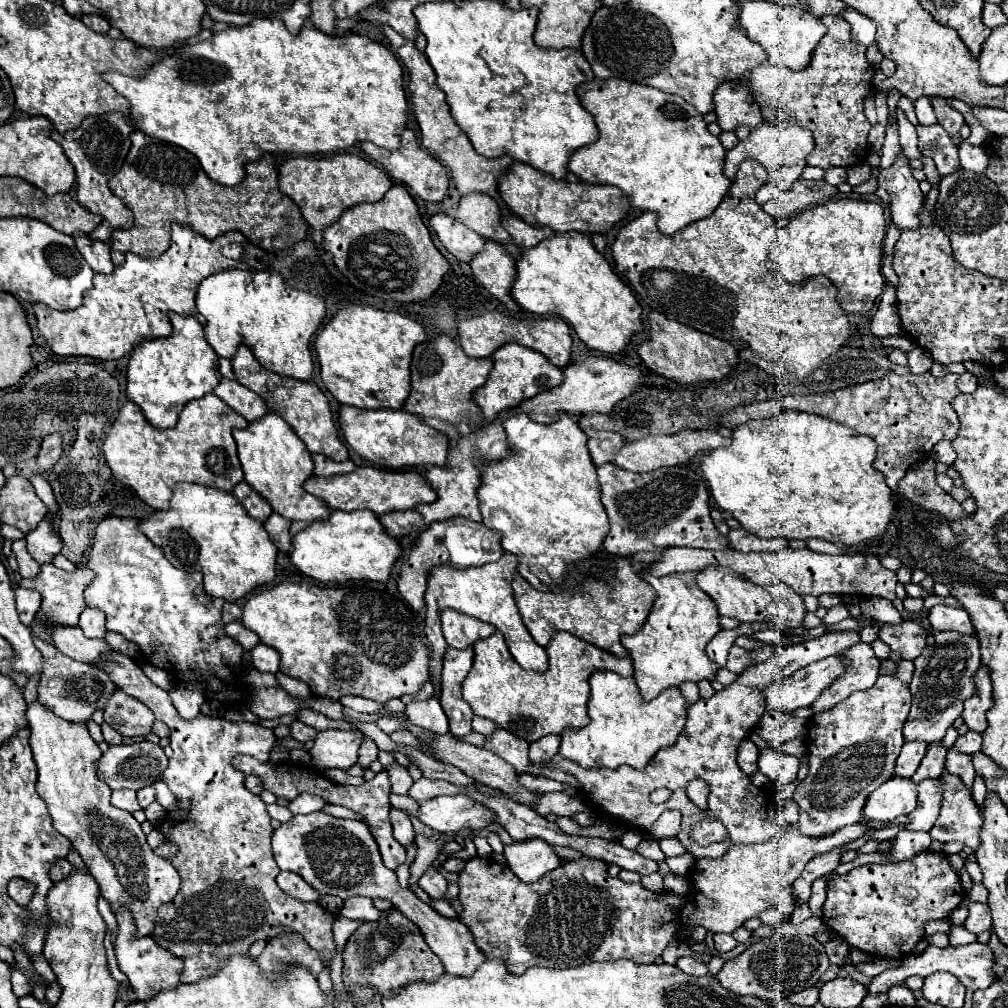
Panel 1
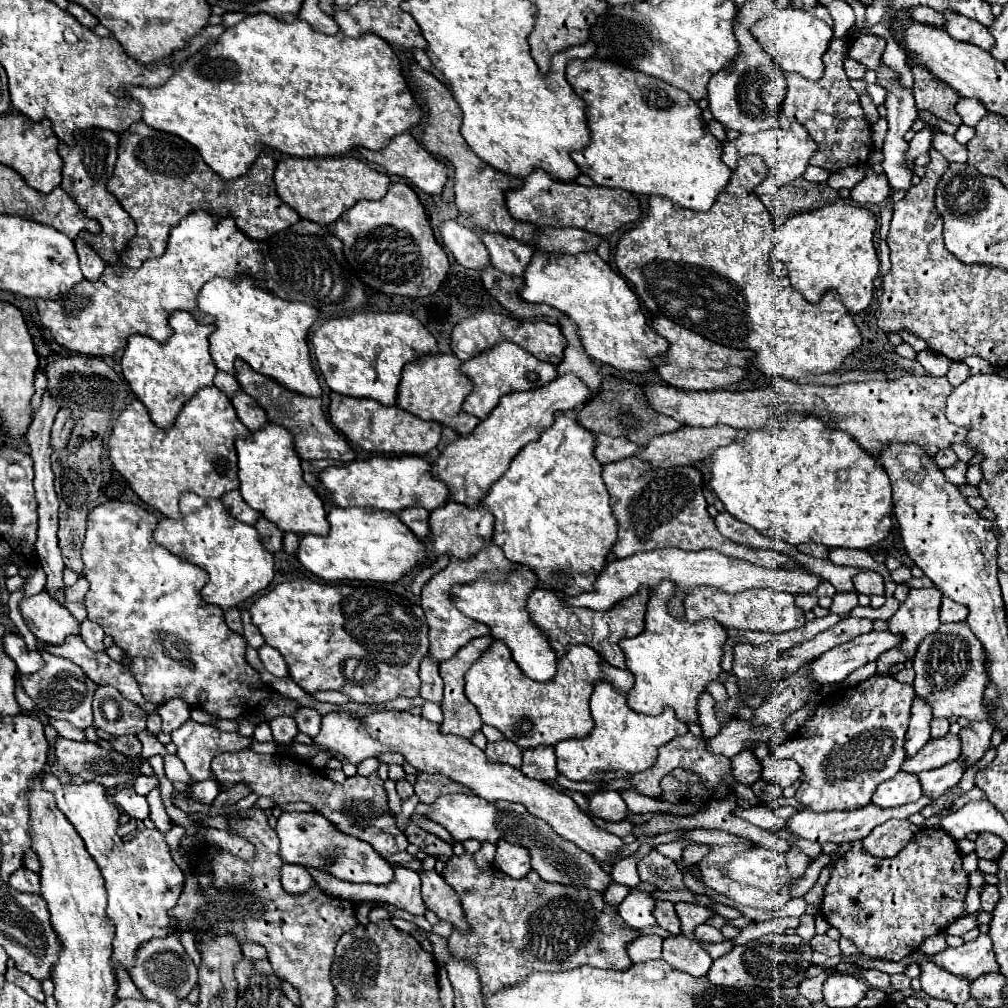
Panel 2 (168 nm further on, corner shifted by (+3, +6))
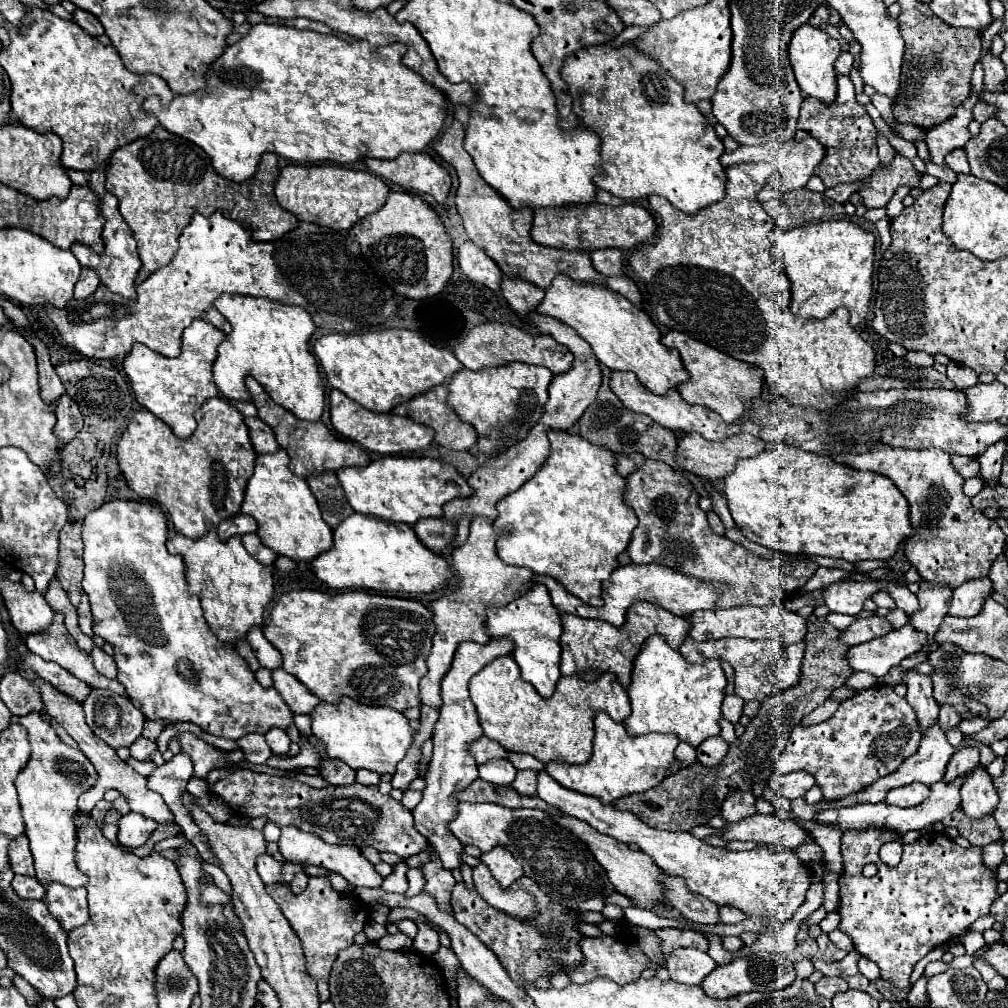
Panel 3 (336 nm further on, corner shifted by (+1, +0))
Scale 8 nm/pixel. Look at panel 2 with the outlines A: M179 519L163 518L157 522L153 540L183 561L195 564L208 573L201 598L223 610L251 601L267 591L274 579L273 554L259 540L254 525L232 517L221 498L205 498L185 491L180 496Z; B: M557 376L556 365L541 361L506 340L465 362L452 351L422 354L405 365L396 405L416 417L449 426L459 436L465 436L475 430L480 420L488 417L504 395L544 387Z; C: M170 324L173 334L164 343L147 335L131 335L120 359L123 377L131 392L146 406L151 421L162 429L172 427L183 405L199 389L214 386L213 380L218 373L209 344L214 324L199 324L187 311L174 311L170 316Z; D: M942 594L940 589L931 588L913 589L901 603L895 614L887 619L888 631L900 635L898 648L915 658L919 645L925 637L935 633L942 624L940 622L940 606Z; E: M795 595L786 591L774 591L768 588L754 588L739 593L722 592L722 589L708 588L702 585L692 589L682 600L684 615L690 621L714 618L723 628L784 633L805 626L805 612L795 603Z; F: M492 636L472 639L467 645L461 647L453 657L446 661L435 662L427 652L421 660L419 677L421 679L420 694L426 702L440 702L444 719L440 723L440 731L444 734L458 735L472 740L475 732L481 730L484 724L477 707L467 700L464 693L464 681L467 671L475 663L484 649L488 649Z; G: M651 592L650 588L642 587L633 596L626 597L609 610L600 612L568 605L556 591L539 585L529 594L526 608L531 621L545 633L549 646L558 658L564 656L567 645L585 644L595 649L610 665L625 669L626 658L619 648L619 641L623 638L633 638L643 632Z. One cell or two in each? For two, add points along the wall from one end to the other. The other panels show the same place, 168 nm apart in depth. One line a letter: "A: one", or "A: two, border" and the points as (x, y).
A: one
B: two, border (464, 362), (460, 371), (472, 383), (472, 388), (466, 394), (462, 408), (479, 420)
C: one
D: one
E: one
F: two, border (440, 662), (438, 665), (439, 674), (443, 682), (443, 692), (440, 701)
G: one

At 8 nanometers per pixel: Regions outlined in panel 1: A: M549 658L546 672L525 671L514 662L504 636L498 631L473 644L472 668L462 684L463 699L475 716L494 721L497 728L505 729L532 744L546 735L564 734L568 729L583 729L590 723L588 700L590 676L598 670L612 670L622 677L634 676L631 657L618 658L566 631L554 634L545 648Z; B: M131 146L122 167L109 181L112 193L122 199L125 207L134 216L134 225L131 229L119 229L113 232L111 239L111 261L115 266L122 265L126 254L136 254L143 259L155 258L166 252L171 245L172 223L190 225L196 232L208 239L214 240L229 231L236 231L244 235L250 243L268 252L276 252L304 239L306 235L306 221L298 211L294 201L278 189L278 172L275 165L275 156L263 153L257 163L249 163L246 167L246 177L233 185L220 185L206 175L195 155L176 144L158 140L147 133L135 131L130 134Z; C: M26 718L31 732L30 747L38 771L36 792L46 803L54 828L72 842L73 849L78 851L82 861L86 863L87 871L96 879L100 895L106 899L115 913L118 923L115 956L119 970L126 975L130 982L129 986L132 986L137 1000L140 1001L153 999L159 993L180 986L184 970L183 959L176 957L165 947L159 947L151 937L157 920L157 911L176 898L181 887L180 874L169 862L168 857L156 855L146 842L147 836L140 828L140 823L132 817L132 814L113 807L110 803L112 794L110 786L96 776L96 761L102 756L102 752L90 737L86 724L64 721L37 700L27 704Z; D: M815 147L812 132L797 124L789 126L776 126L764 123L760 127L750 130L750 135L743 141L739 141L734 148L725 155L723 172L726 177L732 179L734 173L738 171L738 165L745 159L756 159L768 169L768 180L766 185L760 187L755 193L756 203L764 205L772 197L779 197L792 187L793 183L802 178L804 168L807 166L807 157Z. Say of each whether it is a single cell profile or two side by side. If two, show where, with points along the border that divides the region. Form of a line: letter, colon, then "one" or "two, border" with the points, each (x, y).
A: one
B: one
C: two, border (113, 910), (123, 907), (131, 915), (134, 923), (134, 934), (137, 937), (150, 936)
D: one

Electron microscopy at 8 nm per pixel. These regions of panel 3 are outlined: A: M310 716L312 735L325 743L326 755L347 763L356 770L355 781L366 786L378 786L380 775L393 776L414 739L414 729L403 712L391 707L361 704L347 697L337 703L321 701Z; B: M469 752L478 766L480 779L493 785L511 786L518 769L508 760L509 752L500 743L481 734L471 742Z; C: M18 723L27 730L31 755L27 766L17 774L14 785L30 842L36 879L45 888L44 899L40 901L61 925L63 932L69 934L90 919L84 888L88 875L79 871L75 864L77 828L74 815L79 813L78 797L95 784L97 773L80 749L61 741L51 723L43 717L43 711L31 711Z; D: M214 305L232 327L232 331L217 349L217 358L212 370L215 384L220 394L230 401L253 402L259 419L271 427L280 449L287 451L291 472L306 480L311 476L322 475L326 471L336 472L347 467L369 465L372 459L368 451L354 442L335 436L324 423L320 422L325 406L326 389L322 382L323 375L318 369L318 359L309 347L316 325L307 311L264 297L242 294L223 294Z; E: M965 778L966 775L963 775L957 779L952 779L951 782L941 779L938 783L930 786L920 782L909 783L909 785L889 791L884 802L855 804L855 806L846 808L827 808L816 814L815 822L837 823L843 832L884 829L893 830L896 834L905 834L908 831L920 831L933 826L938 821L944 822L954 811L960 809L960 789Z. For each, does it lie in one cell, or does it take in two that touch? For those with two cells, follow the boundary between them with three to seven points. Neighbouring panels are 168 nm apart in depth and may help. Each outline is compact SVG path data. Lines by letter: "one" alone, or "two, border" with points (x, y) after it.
A: two, border (356, 770), (358, 768), (366, 768), (374, 770), (379, 775)
B: two, border (507, 759), (493, 759), (478, 766)
C: two, border (43, 883), (45, 881), (57, 881), (71, 888), (83, 888)
D: two, border (250, 399), (244, 383), (250, 375), (274, 402), (303, 420), (319, 422)
E: two, border (930, 786), (927, 796), (915, 806), (903, 807), (884, 802)

